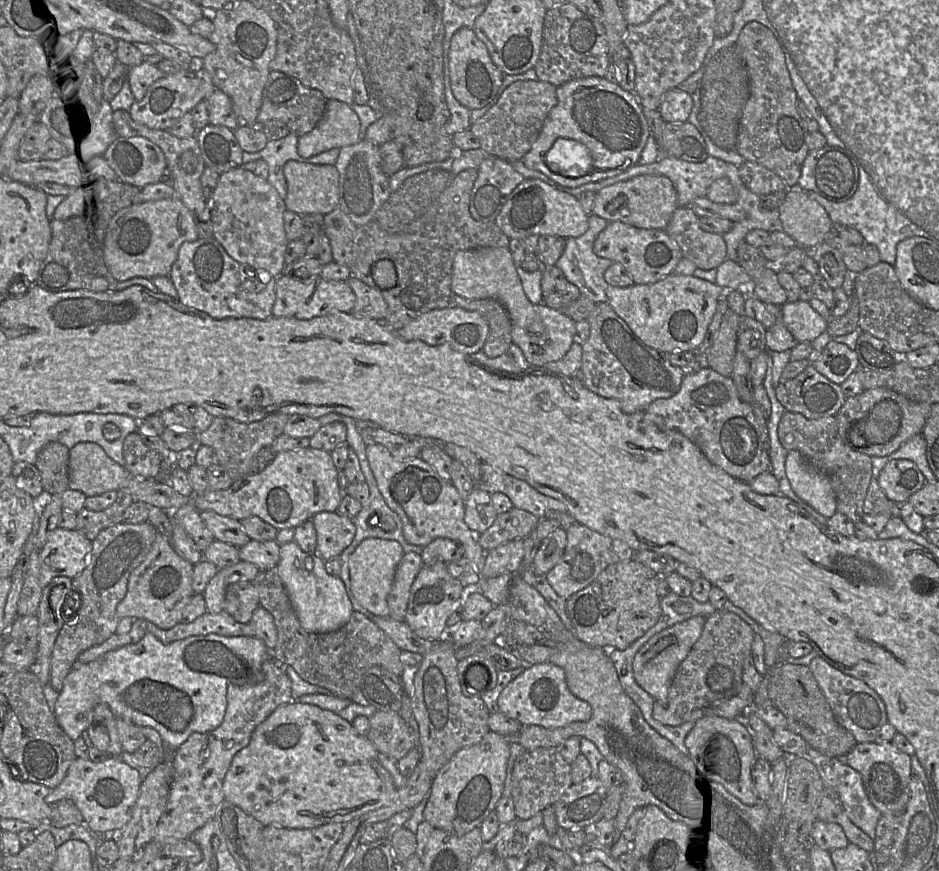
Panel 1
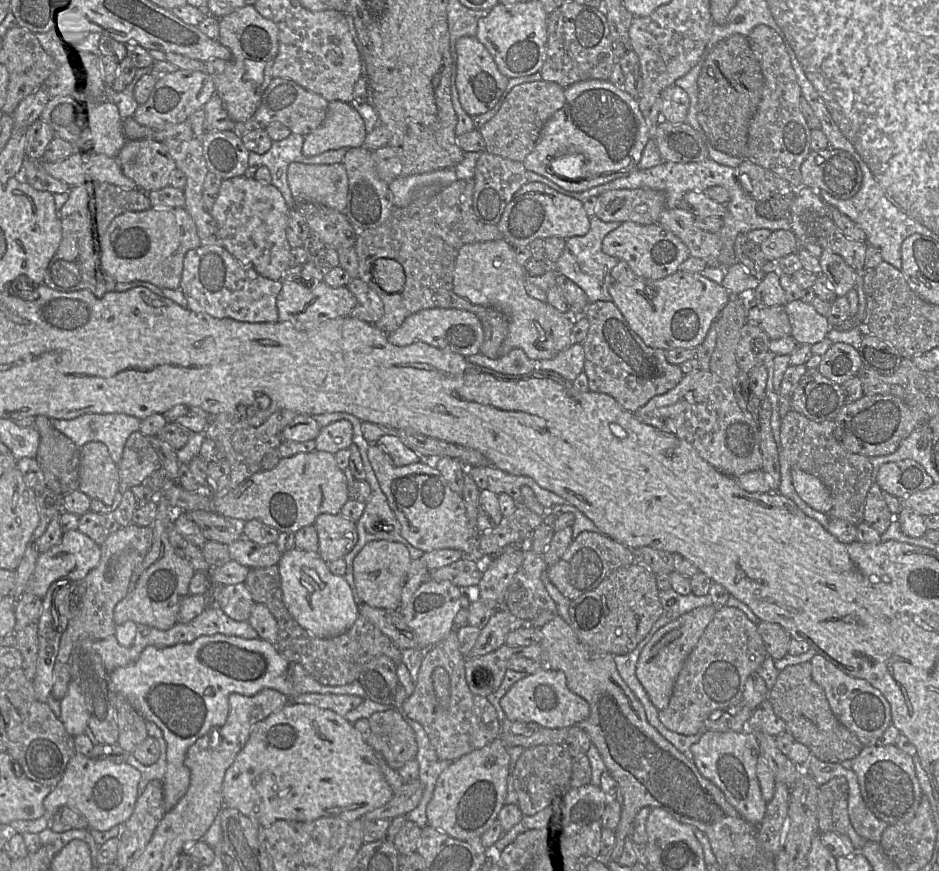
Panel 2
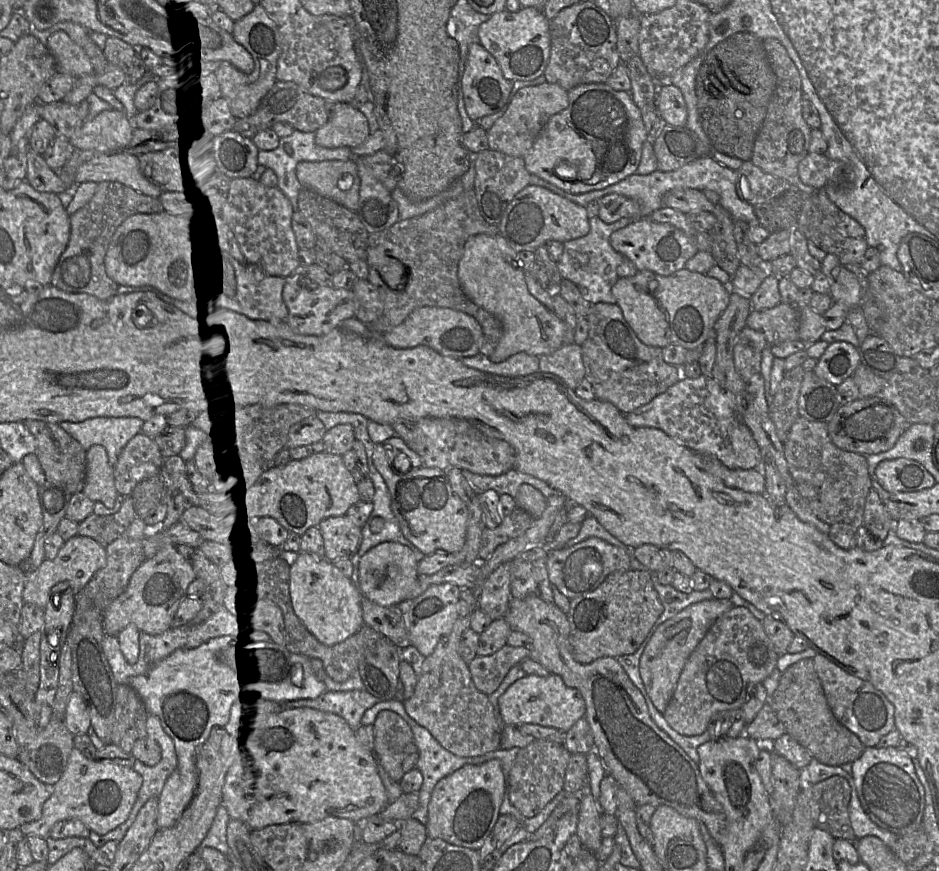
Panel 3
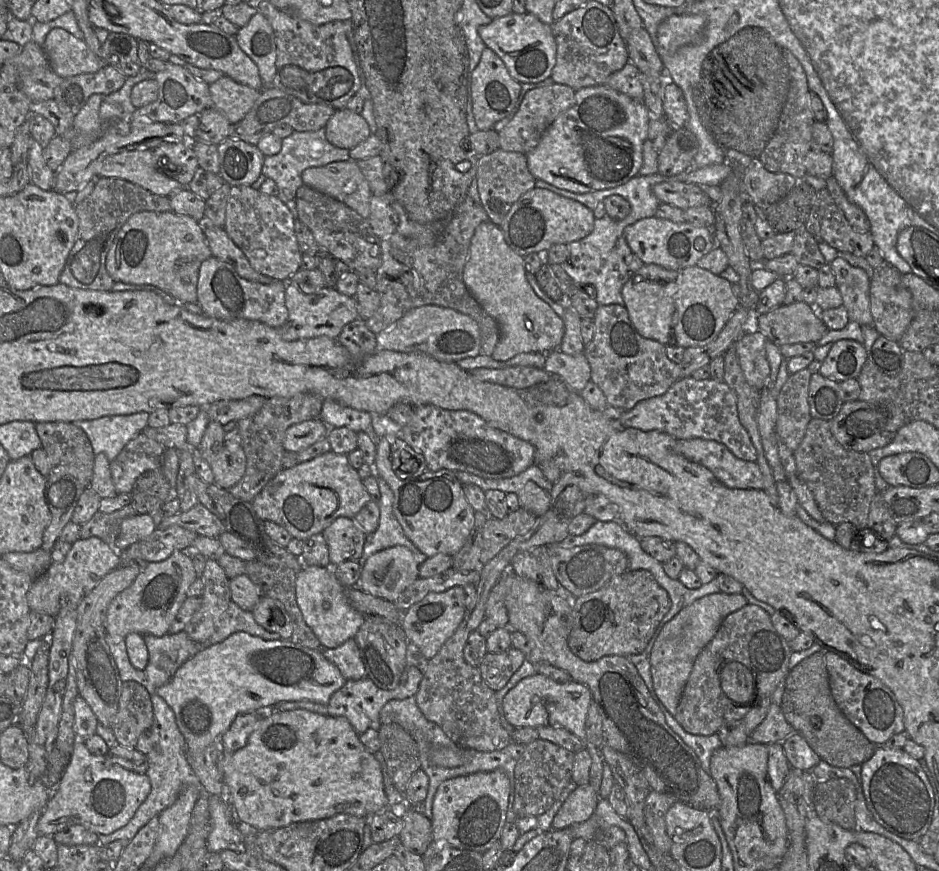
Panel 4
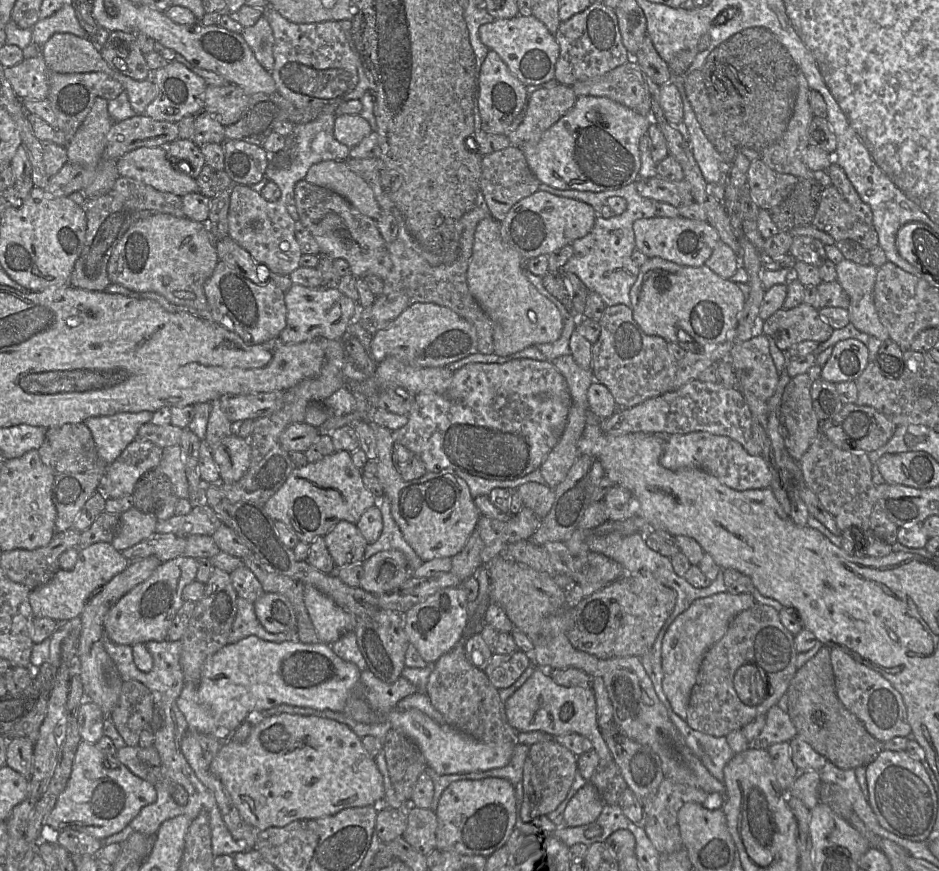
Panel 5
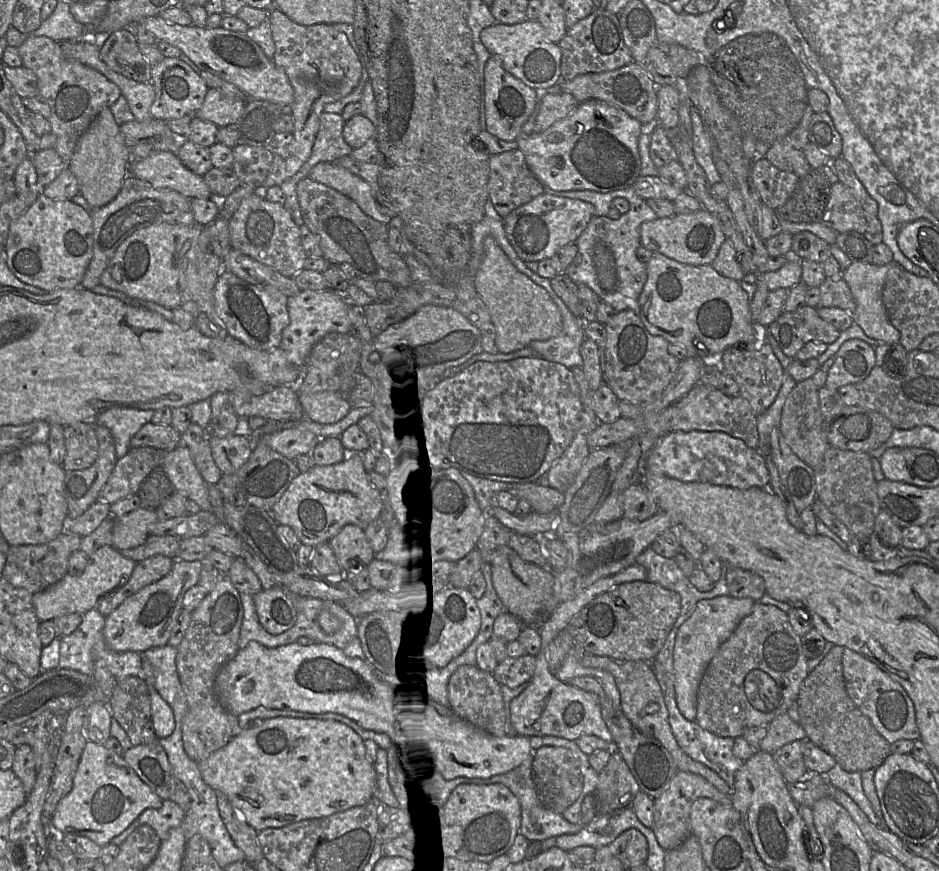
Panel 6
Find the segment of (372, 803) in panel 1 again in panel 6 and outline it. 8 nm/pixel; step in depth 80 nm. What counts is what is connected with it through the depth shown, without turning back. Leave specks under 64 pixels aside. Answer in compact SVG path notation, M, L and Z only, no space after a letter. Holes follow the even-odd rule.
M275 717L260 721L258 726L240 731L226 746L211 753L199 763L199 769L204 782L214 791L225 794L244 821L258 832L266 828L281 828L305 819L328 817L352 807L362 806L377 795L377 775L373 763L367 758L364 740L349 726L336 720Z

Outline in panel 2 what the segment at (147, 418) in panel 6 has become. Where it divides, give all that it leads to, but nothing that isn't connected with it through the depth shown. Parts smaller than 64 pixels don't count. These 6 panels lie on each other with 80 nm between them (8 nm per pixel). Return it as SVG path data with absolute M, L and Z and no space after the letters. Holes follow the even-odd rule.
M123 413L84 414L74 419L50 419L54 428L80 449L88 442L102 442L115 464L122 459L128 437L139 431L141 420Z

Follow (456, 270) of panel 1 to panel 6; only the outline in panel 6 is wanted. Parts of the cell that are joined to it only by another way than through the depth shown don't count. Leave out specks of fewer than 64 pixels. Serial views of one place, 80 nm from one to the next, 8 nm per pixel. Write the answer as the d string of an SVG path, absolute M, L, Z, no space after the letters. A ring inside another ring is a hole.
M487 236L483 241L483 258L474 277L475 289L485 304L495 327L495 344L500 353L510 353L529 346L534 340L547 340L562 331L562 315L548 292L522 272L518 271L495 239Z

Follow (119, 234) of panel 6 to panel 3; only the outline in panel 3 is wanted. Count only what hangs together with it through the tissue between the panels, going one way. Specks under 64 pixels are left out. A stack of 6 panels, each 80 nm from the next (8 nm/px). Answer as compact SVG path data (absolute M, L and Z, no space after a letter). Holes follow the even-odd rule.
M120 182L97 183L90 201L70 215L70 238L52 274L51 286L69 293L87 293L100 300L117 294L118 284L105 271L104 257L110 240L118 226L129 216L137 213L164 211L158 198L144 195Z

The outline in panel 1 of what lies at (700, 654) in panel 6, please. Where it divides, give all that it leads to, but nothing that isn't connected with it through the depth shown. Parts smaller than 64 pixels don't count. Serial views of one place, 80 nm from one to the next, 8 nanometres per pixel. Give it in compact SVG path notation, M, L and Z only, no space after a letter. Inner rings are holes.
M694 616L668 627L644 644L633 660L633 674L637 683L659 704L665 705L673 677L701 636L707 617Z

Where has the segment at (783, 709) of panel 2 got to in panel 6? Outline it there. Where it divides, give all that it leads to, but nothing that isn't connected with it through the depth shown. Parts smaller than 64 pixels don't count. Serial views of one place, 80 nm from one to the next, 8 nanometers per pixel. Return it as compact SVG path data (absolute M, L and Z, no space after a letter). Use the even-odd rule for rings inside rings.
M834 645L804 679L793 709L806 740L828 754L845 771L875 769L892 753L887 742L847 694L842 667L844 647Z

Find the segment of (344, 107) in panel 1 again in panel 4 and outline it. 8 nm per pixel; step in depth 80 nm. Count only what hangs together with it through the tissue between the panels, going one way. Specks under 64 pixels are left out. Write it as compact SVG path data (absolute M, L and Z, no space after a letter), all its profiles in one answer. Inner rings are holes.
M346 108L335 109L324 129L330 144L347 150L356 147L371 134L366 120Z

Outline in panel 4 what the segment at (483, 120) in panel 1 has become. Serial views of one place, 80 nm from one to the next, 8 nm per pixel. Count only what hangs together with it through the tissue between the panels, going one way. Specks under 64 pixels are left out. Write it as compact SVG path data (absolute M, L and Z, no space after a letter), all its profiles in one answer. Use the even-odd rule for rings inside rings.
M556 83L529 90L519 106L514 107L508 116L494 125L495 130L498 131L499 149L525 155L530 152L553 121L574 104L575 91L567 85Z

